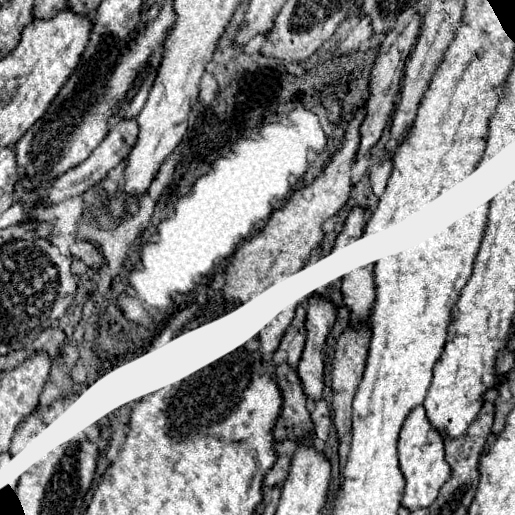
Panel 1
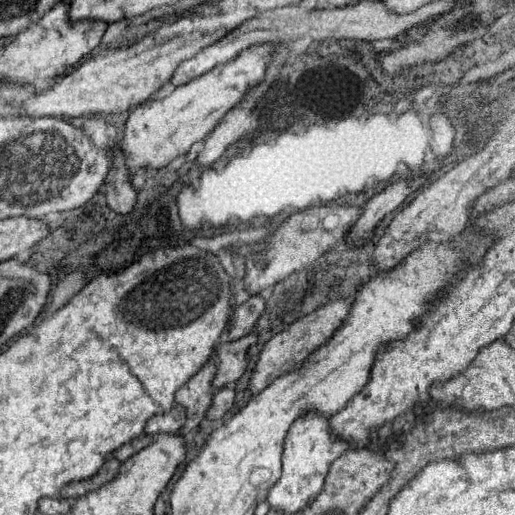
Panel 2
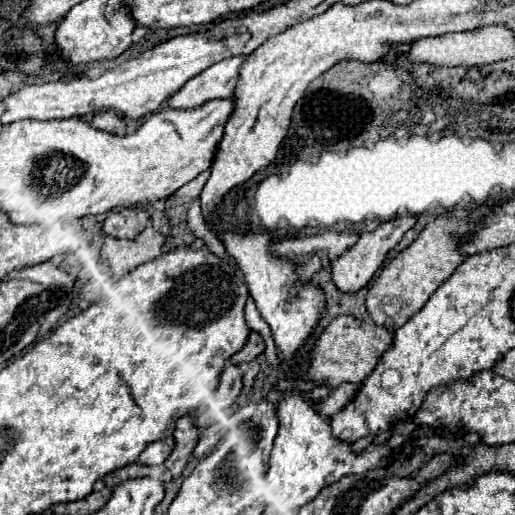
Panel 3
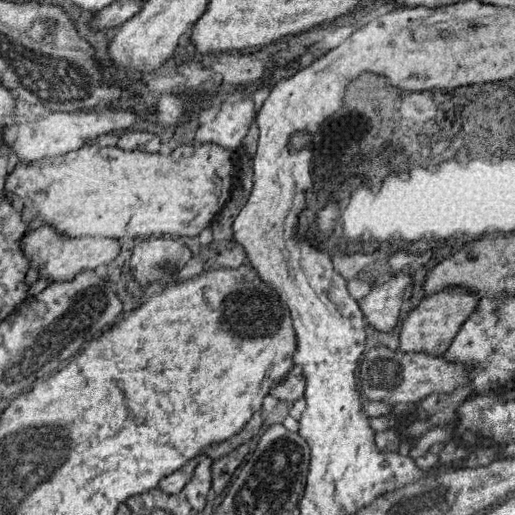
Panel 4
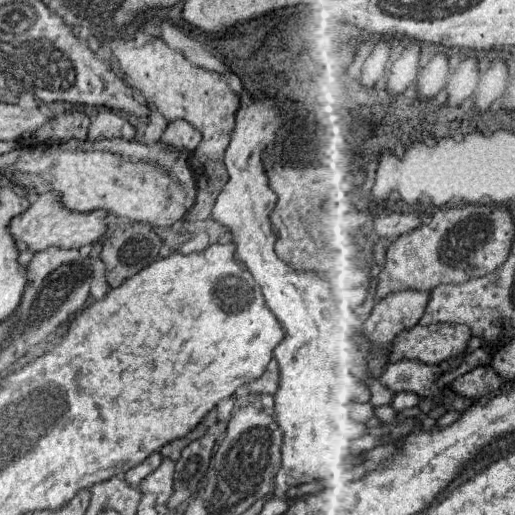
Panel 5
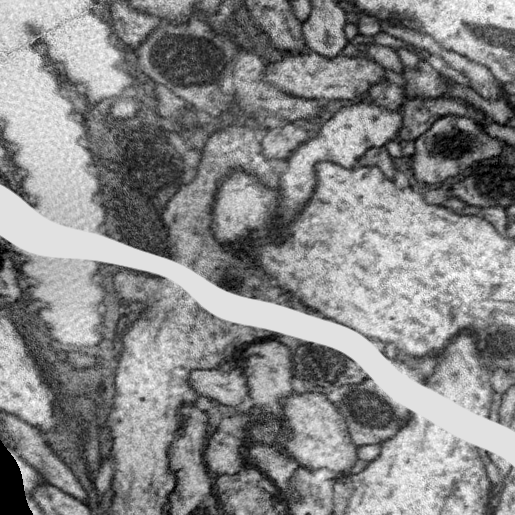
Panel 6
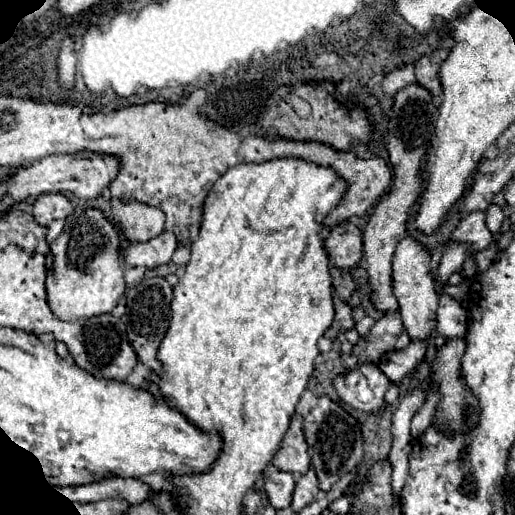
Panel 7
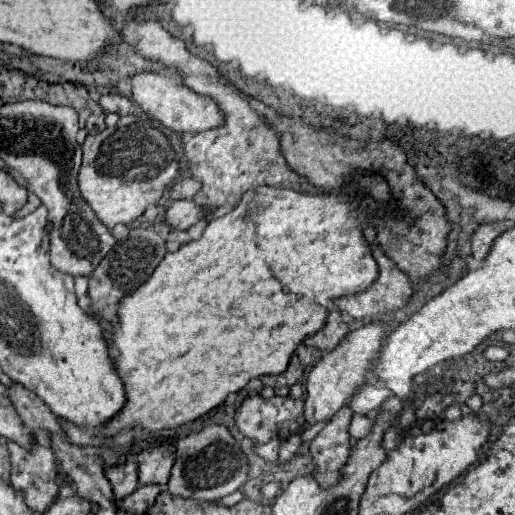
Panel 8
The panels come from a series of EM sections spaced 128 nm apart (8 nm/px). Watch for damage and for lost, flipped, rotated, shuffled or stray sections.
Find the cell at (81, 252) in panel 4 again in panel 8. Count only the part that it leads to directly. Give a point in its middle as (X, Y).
(124, 170)

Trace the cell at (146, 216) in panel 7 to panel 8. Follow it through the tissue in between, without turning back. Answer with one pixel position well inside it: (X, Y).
(187, 188)

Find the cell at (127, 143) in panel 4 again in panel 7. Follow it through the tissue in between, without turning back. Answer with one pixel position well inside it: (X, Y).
(49, 207)

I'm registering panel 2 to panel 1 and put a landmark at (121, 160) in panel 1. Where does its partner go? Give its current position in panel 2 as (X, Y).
(177, 96)

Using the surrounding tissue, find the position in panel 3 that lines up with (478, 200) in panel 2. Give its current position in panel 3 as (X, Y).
(483, 236)

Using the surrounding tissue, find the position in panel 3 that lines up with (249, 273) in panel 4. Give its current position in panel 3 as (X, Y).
(215, 247)

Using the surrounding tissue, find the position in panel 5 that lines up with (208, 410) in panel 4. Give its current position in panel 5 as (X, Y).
(177, 396)

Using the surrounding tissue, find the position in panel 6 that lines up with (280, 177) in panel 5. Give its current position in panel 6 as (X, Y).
(195, 260)

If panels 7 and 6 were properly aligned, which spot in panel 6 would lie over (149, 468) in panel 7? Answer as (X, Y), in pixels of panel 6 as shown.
(499, 361)

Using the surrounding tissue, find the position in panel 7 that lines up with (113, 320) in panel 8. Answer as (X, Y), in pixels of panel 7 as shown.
(175, 377)

